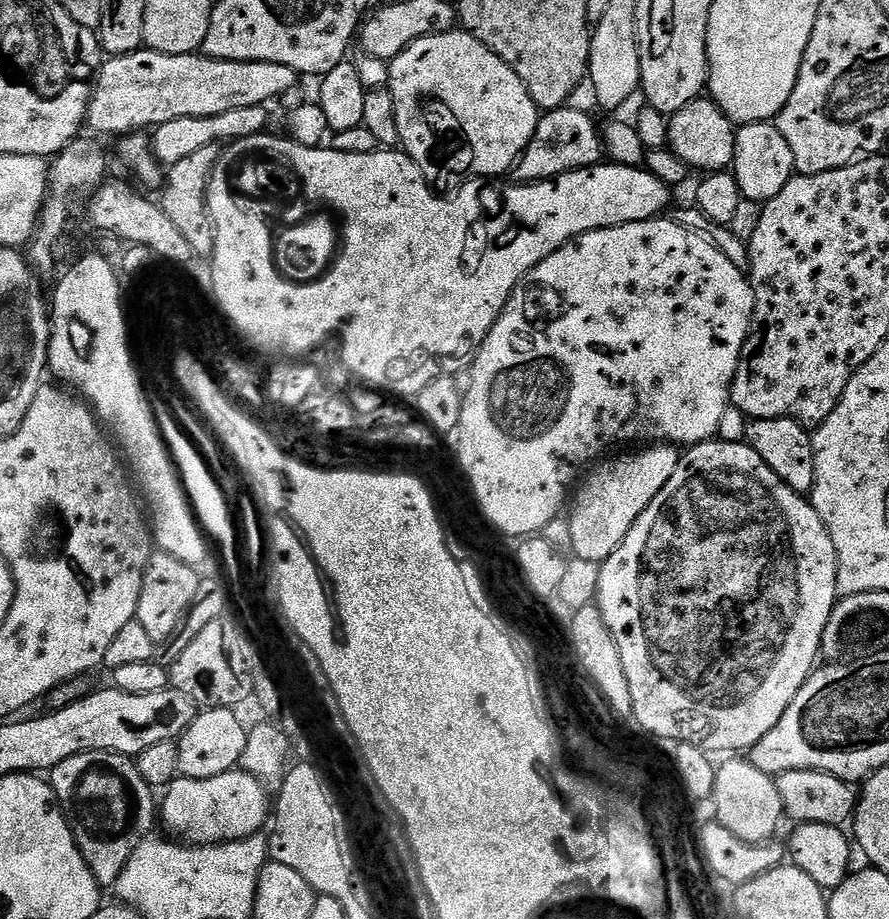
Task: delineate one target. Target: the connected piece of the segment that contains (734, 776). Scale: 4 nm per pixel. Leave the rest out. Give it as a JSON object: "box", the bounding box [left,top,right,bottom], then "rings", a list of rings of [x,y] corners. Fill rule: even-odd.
{"box":[710,758,783,844],"rings":[[[728,758],[716,769],[716,781],[712,787],[710,803],[716,807],[715,823],[726,826],[730,834],[747,844],[762,844],[773,839],[776,827],[782,821],[783,808],[780,791],[773,777],[767,776],[748,758]]]}

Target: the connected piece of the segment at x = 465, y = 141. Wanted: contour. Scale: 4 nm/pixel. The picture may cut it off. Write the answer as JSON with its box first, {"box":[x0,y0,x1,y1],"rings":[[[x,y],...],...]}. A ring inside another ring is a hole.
{"box":[387,30,542,190],"rings":[[[463,30],[439,32],[433,36],[418,38],[418,42],[414,42],[409,48],[402,50],[402,54],[398,54],[390,61],[387,89],[394,98],[394,114],[398,122],[398,134],[403,151],[407,152],[408,157],[420,167],[424,179],[436,190],[444,190],[440,188],[446,187],[447,184],[463,185],[469,177],[500,178],[503,177],[500,176],[503,172],[511,173],[516,161],[519,160],[526,150],[526,146],[534,138],[534,130],[542,115],[541,109],[537,108],[534,102],[534,98],[530,98],[522,78],[518,78],[518,74],[514,74],[514,70],[510,70],[510,66],[506,66],[506,62],[502,62],[502,58],[498,58],[498,54],[494,54],[486,45],[478,42],[478,38],[474,38],[469,32]]]}

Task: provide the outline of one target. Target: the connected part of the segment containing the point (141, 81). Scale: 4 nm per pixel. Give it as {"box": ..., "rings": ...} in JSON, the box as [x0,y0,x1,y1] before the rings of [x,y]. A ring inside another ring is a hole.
{"box":[86,50,298,134],"rings":[[[151,50],[131,52],[125,56],[113,56],[105,59],[100,65],[99,73],[94,81],[92,90],[92,101],[88,103],[88,114],[86,117],[87,127],[93,128],[96,132],[118,132],[117,134],[131,133],[133,130],[152,130],[157,124],[174,122],[174,118],[206,118],[214,114],[226,114],[226,110],[242,110],[242,106],[258,106],[259,104],[271,105],[271,100],[279,101],[291,88],[297,87],[298,73],[290,70],[290,66],[282,66],[278,62],[238,62],[237,60],[212,60],[203,54],[190,56],[171,56]]]}

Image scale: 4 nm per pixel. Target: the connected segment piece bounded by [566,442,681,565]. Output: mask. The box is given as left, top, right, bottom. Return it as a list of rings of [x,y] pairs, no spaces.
[[[663,442],[629,452],[632,452],[629,456],[616,456],[613,460],[601,459],[583,477],[584,485],[582,480],[575,489],[574,499],[566,516],[570,526],[571,551],[575,558],[586,559],[598,565],[608,560],[610,554],[618,550],[626,534],[630,534],[634,522],[638,522],[646,506],[650,506],[654,498],[658,498],[662,486],[666,486],[666,482],[674,478],[674,470],[678,470],[681,457],[681,453],[673,445]]]

